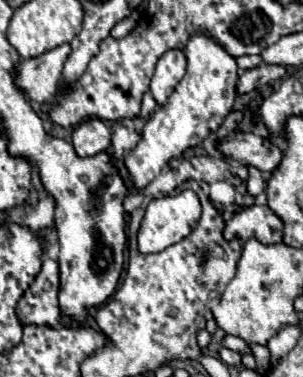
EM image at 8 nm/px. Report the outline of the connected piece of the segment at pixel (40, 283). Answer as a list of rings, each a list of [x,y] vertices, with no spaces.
[[[45,260],[41,272],[33,284],[25,290],[17,302],[17,318],[23,326],[57,326],[61,322],[59,308],[59,264],[57,260]]]

